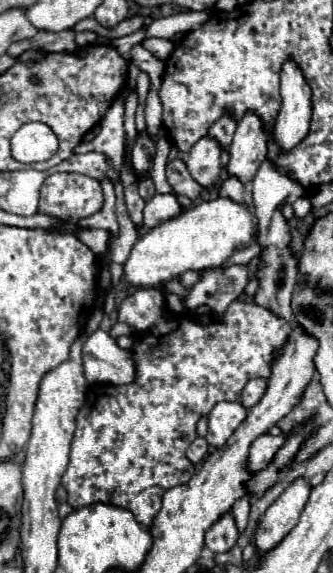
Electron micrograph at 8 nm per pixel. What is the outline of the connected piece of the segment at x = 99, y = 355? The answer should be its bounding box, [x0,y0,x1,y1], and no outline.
[83,330,135,384]

